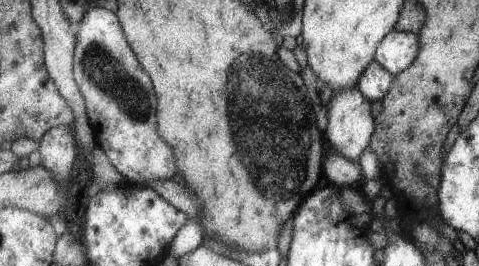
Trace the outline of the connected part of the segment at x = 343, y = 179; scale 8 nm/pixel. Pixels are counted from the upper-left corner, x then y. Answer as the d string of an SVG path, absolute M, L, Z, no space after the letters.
M333 154L331 157L327 157L322 166L325 177L331 186L338 188L353 187L363 179L361 164L341 154Z

